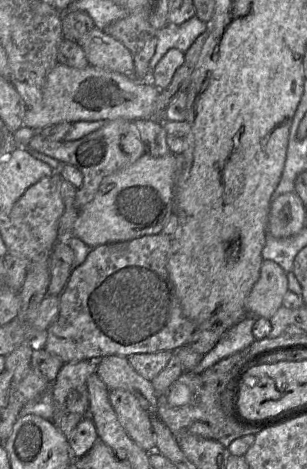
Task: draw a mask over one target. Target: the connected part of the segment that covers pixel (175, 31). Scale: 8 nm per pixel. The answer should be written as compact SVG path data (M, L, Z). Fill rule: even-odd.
M194 16L180 25L168 23L158 30L156 50L149 62L150 72L169 49L176 48L185 53L197 37L208 28L208 23Z

